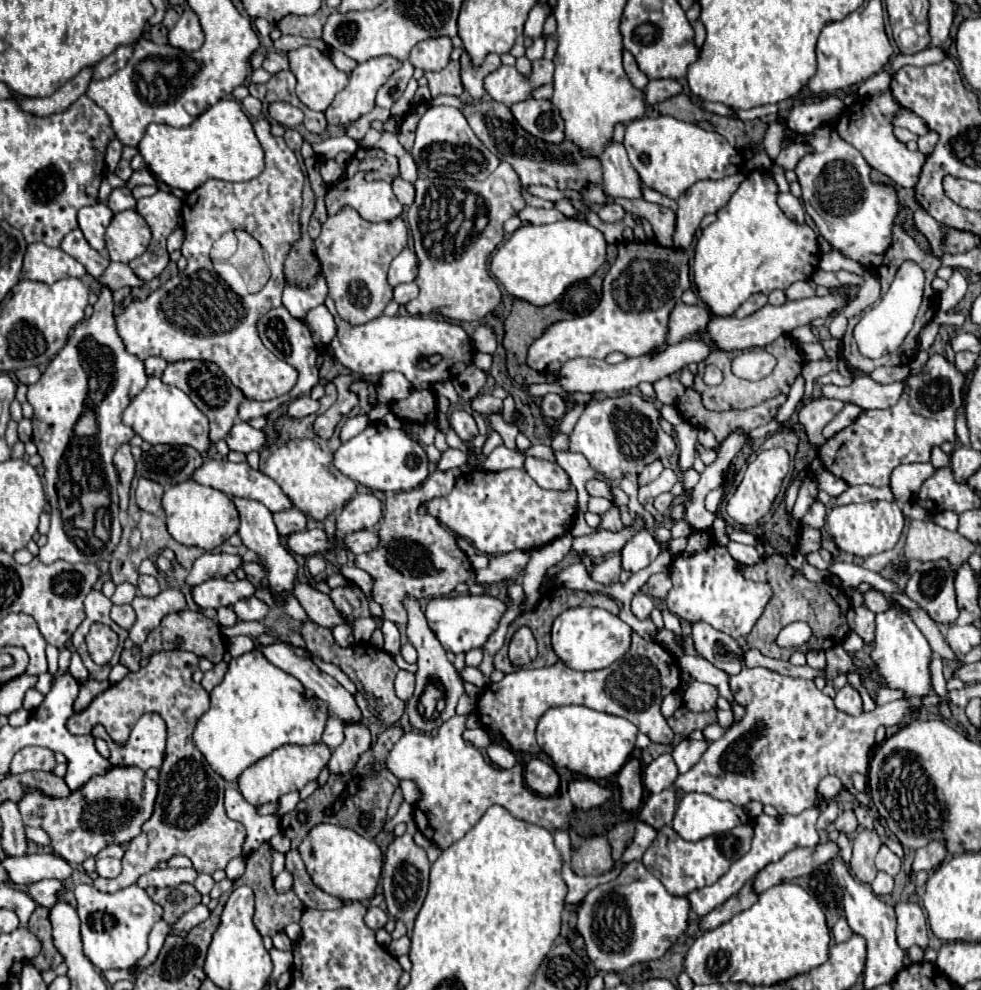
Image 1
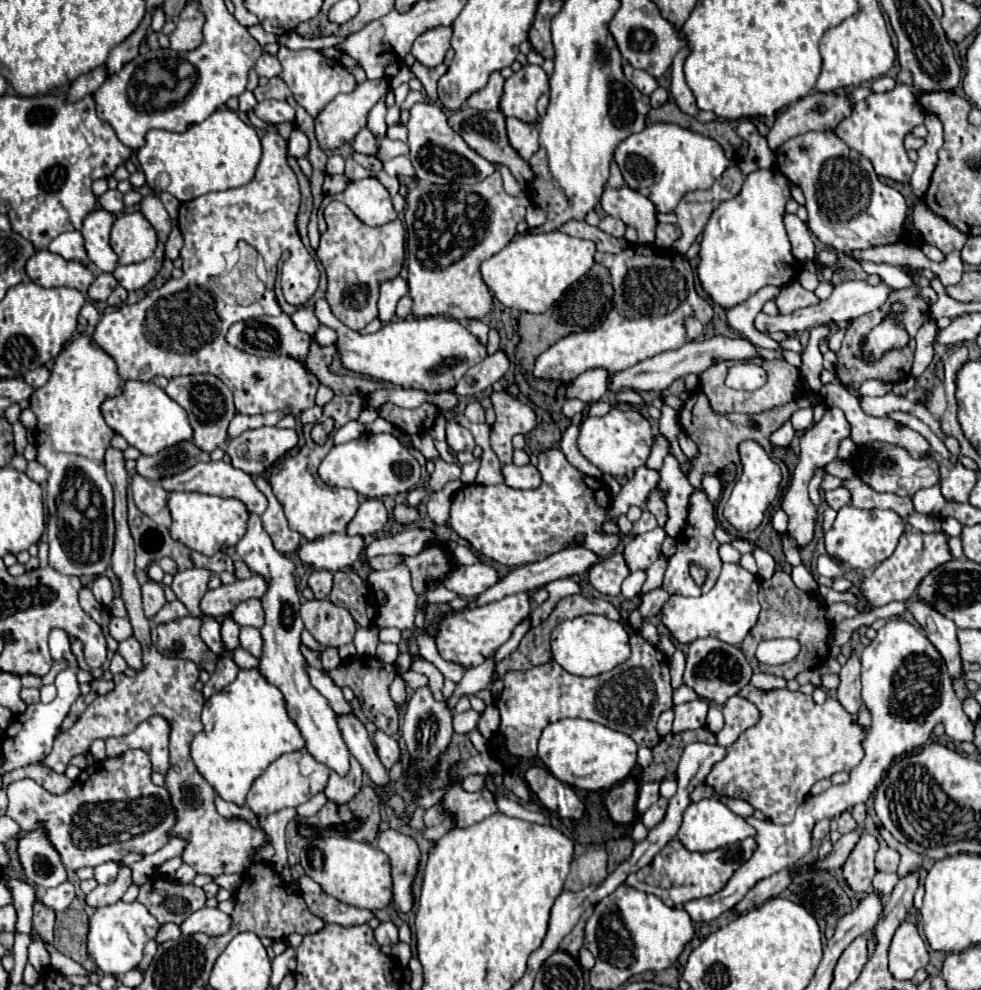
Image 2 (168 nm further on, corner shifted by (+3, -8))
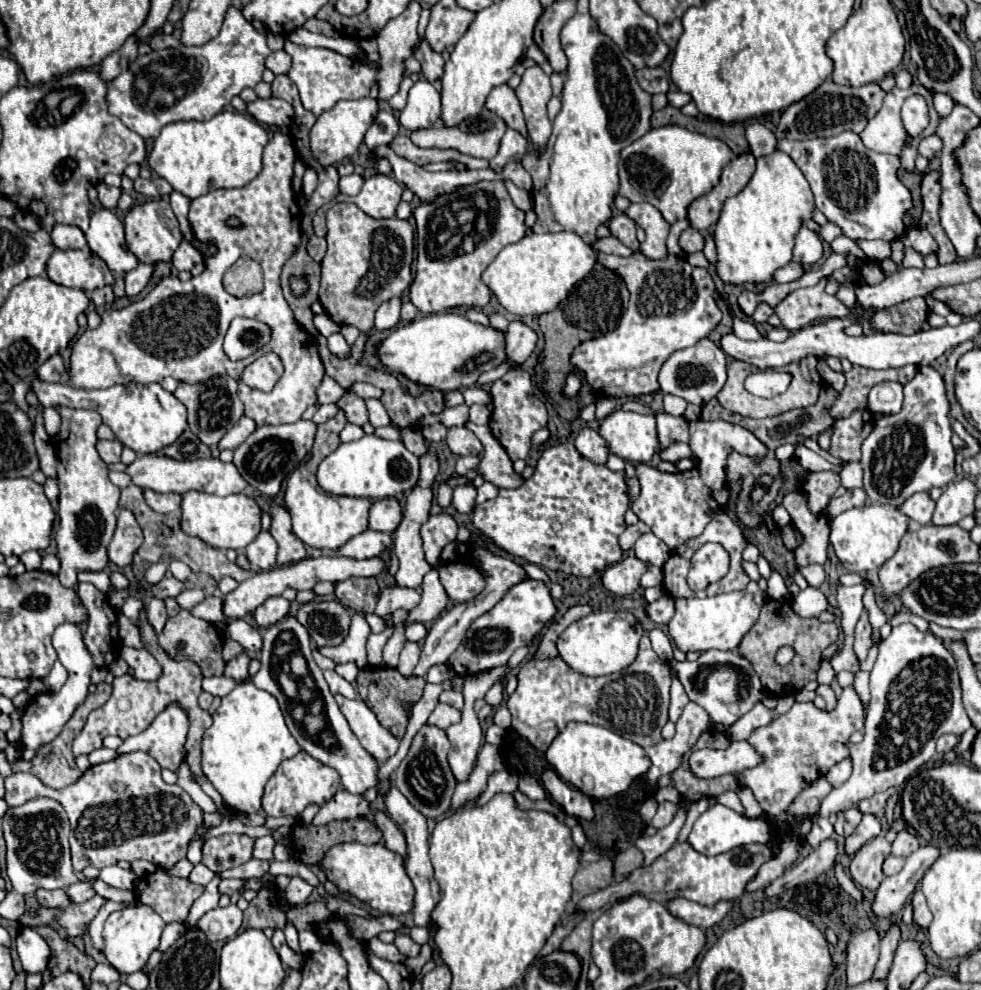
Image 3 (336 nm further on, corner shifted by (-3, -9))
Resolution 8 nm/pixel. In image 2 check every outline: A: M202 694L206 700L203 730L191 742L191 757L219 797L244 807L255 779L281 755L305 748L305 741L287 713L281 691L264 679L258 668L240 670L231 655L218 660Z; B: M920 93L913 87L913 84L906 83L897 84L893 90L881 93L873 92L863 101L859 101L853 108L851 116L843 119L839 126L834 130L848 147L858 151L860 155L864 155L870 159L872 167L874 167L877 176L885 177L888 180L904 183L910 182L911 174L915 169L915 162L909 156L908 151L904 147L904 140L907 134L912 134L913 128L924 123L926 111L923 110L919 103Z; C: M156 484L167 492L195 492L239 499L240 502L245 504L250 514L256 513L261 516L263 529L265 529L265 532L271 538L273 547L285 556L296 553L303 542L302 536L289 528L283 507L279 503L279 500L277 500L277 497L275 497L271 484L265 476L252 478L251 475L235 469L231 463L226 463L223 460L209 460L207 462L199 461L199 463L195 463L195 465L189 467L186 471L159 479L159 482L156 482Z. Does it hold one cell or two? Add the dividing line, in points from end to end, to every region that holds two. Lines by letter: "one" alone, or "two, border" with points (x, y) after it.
A: two, border (240, 670), (231, 682), (206, 700)
B: one
C: two, border (254, 478), (253, 482), (256, 488), (266, 498), (267, 502), (266, 509), (262, 515)

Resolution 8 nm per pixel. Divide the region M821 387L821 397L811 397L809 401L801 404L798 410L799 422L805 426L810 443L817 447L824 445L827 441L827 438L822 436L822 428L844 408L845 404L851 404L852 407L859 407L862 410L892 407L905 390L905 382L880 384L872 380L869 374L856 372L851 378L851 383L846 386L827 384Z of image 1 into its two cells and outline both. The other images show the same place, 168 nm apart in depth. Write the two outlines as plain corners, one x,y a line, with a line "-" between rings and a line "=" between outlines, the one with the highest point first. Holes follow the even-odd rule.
856,372
846,386
827,384
821,387
821,395
829,399
838,399
862,410
872,410
895,405
905,390
905,382
880,384
869,374
=
825,395
811,397
809,401
799,406
798,419
805,426
810,443
819,447
826,443
827,438
822,436
822,428
844,408
845,403
838,399
829,399

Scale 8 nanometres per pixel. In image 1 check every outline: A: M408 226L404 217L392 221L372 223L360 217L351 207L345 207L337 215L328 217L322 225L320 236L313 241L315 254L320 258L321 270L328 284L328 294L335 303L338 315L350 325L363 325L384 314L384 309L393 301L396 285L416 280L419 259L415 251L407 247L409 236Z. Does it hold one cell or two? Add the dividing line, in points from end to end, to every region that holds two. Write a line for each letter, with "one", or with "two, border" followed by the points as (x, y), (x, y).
A: two, border (406, 247), (388, 266), (386, 278), (393, 288)

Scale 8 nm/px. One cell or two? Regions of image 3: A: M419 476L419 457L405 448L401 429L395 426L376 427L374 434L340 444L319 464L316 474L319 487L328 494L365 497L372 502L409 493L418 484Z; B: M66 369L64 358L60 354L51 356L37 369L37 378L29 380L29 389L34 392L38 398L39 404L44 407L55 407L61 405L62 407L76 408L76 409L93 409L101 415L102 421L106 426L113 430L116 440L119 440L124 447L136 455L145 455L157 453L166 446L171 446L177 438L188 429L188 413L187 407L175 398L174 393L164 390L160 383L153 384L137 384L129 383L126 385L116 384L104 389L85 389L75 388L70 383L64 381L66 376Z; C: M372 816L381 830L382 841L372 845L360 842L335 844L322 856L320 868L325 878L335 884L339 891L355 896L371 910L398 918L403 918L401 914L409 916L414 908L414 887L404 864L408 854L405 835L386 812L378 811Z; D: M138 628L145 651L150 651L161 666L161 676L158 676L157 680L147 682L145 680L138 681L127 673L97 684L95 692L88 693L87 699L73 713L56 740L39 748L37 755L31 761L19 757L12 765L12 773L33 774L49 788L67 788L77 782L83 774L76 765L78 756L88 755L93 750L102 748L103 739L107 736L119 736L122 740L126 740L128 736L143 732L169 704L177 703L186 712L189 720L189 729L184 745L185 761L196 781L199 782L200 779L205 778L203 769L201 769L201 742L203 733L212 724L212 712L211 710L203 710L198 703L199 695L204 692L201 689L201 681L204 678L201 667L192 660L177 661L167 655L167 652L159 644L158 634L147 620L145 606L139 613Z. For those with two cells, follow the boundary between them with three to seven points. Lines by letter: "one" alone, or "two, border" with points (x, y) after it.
A: two, border (374, 433), (385, 439), (400, 441)
B: two, border (36, 378), (46, 382), (63, 381)
C: two, border (380, 842), (392, 851), (404, 858)
D: two, border (110, 681), (110, 695), (88, 715), (80, 732), (71, 742), (71, 751), (75, 759)

